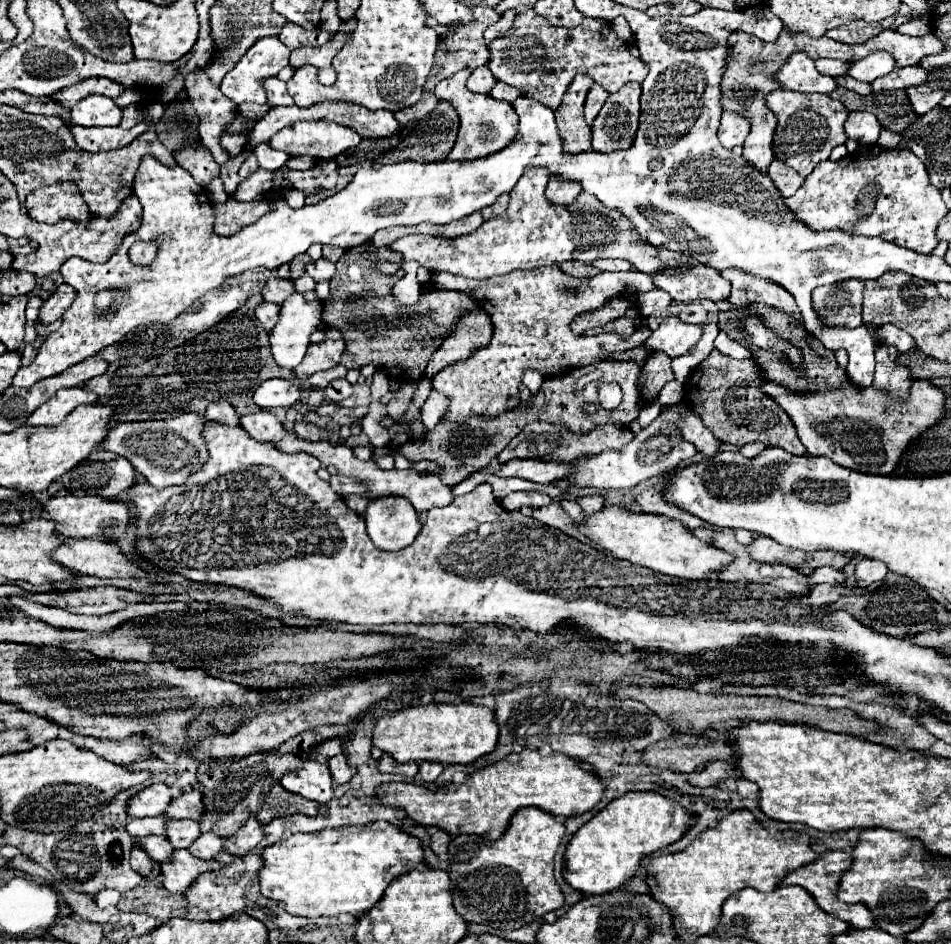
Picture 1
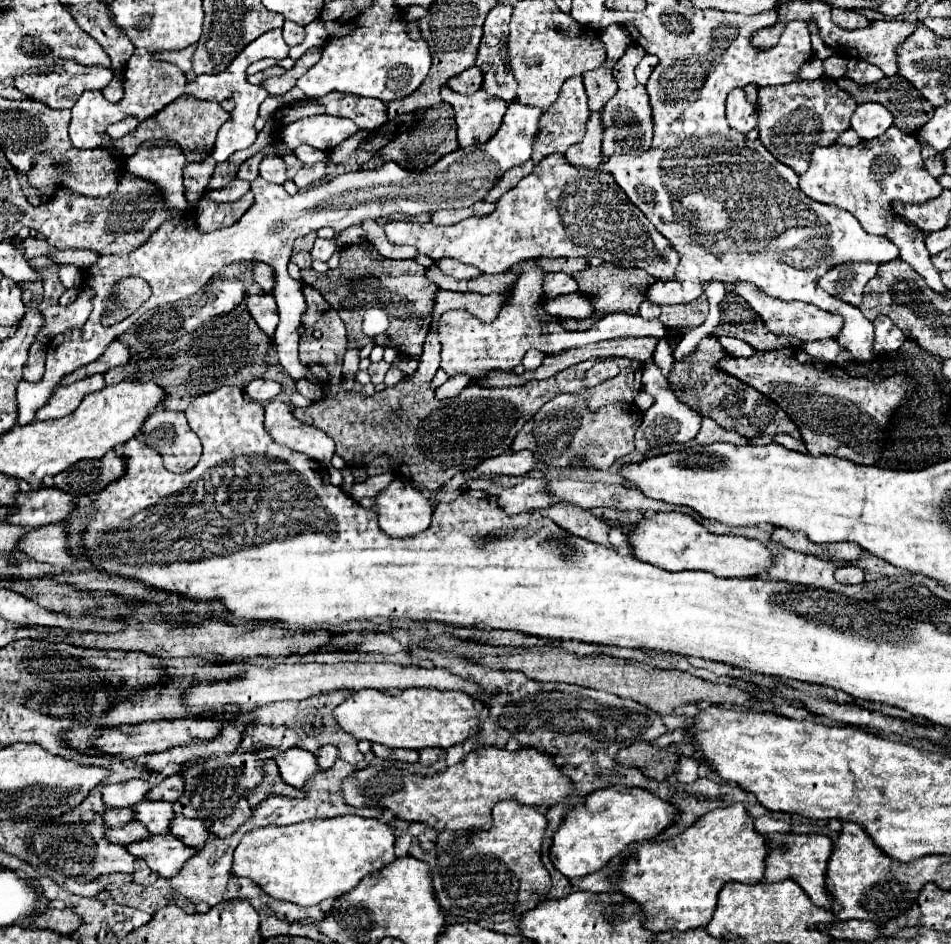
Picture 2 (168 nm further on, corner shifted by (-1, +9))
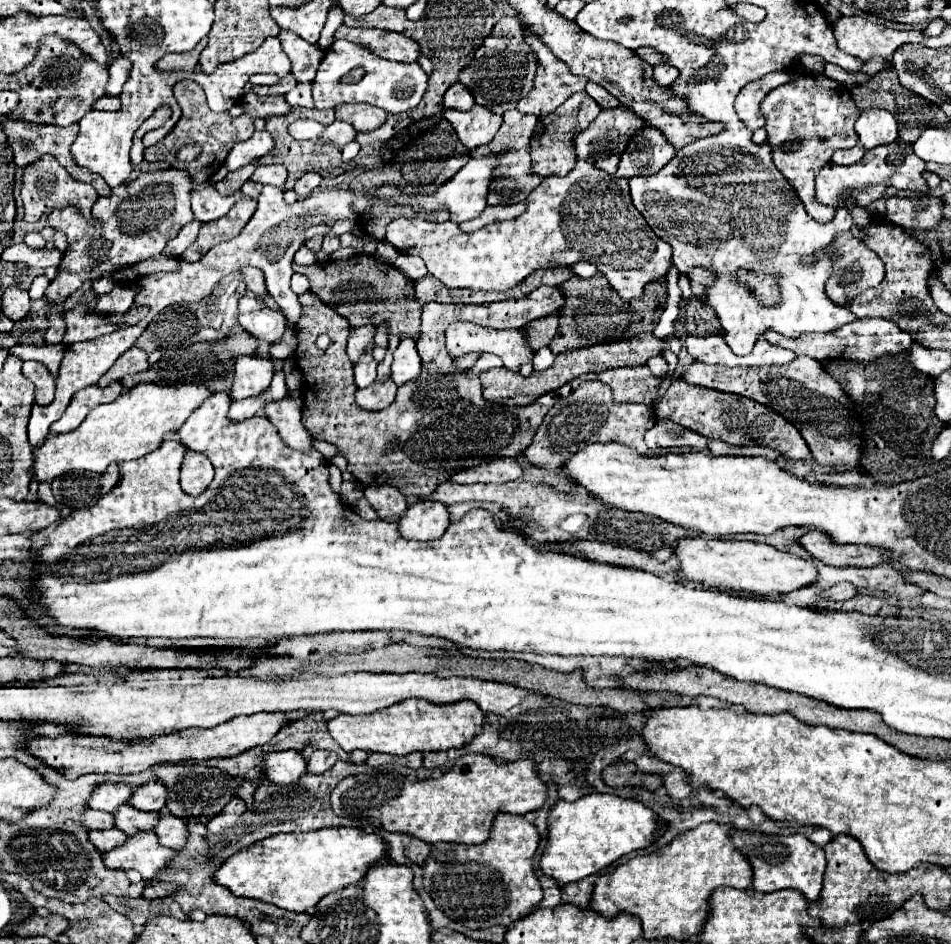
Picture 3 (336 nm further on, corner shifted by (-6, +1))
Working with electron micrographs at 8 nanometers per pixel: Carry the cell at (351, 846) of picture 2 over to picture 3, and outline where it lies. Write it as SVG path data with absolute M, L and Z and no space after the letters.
M329 827L309 833L285 833L285 835L271 835L267 839L261 839L259 843L235 853L229 857L221 869L215 873L215 881L219 885L225 885L231 889L231 893L239 897L251 897L265 903L273 903L287 911L307 911L315 907L327 893L335 893L339 889L345 889L349 885L359 883L367 871L379 863L387 855L387 845L381 835L377 833L365 833L357 827Z

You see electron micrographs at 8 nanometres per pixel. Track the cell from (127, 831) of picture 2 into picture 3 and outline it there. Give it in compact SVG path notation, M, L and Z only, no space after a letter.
M107 829L107 831L89 831L89 837L99 851L107 851L115 849L115 845L123 845L123 841L127 841L129 835L125 835L119 829Z

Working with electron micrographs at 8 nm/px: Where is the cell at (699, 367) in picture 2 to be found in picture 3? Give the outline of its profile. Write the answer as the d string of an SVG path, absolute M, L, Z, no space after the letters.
M673 379L661 403L655 405L655 413L657 417L681 423L683 427L709 439L721 439L731 445L767 445L789 459L809 459L809 447L805 445L799 431L773 409L763 407L761 403L755 403L747 397L703 389L701 385L687 385L683 379Z

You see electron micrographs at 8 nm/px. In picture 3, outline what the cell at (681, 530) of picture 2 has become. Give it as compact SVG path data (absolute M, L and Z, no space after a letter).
M683 537L675 545L675 557L679 559L679 577L693 581L705 589L731 589L739 593L775 597L775 593L789 593L807 587L815 581L817 569L811 561L781 553L779 549L751 541L723 541L707 537Z

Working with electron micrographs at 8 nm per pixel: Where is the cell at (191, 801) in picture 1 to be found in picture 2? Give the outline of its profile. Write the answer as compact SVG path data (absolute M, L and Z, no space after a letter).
M170 775L162 783L154 785L146 793L146 799L148 801L176 801L182 795L182 789L184 789L182 777L180 775Z

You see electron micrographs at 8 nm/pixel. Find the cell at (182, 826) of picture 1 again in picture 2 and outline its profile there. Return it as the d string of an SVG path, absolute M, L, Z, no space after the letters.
M140 801L132 811L134 819L146 825L150 833L166 833L170 829L170 817L174 817L172 803L168 801Z

